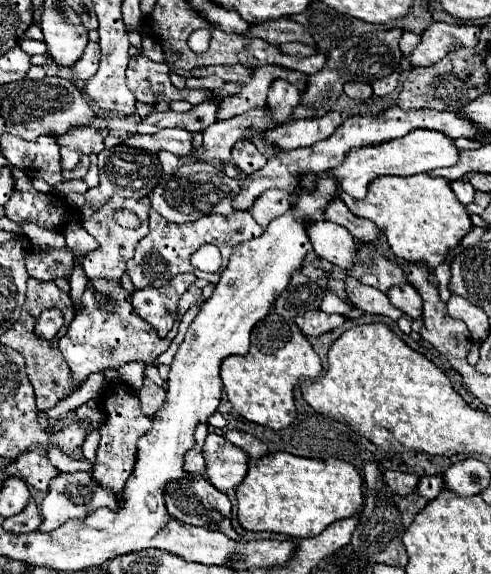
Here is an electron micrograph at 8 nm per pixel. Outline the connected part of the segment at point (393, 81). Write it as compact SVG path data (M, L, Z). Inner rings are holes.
M393 72L393 74L389 74L387 78L381 78L381 80L377 80L377 82L373 84L373 94L383 98L383 96L391 94L391 92L397 88L397 82L399 82L399 74Z

